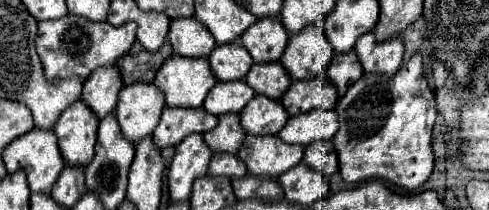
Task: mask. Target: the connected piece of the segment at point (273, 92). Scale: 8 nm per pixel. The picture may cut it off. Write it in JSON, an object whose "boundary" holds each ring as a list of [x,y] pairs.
{"boundary":[[[280,61],[276,65],[252,65],[252,69],[246,75],[246,83],[256,91],[272,99],[280,99],[282,93],[290,87],[292,79],[288,77],[288,71],[280,67]]]}

